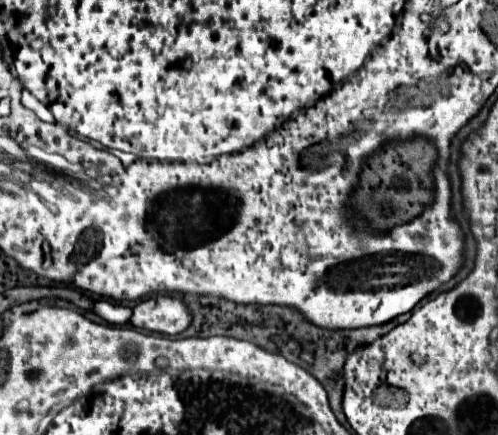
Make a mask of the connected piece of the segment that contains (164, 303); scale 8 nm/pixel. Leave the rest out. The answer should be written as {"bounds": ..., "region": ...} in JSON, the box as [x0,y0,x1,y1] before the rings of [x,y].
{"bounds":[130,295,192,335],"region":[[[154,295],[140,301],[130,319],[134,327],[162,335],[178,335],[190,325],[190,321],[192,317],[182,299],[170,295]]]}

